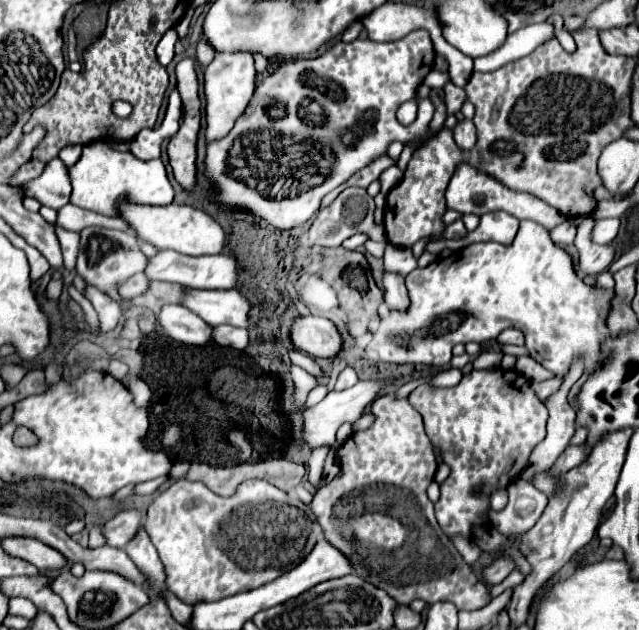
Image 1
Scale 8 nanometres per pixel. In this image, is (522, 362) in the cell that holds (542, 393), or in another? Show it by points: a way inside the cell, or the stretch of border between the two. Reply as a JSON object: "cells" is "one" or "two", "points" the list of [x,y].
{"cells":"two","points":[[533,382],[554,378]]}

